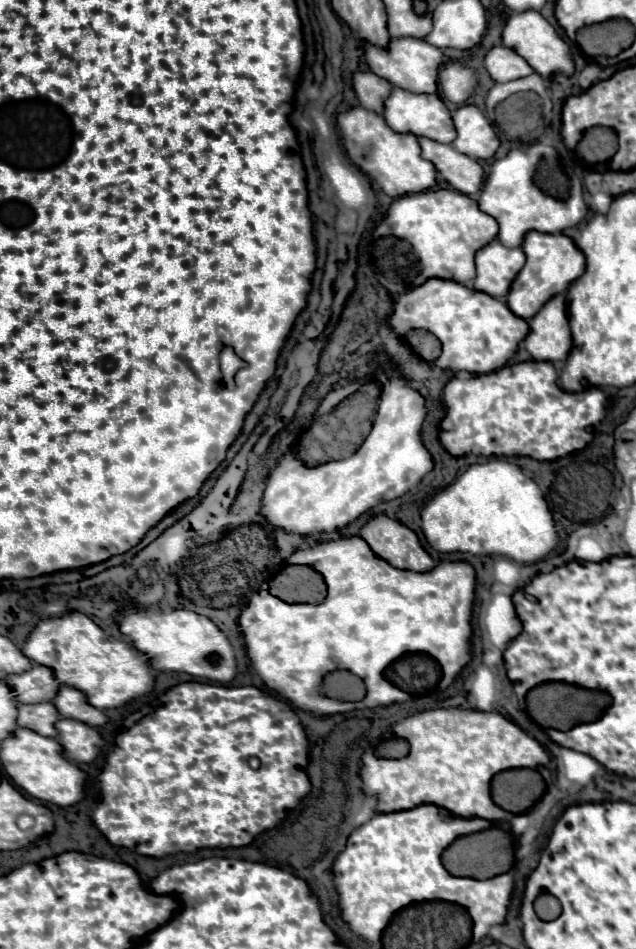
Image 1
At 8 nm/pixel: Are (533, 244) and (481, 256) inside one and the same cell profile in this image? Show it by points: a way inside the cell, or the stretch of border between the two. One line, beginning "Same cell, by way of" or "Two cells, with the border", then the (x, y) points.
Two cells, with the border (505, 301), (514, 278), (526, 263), (526, 255), (521, 247)

